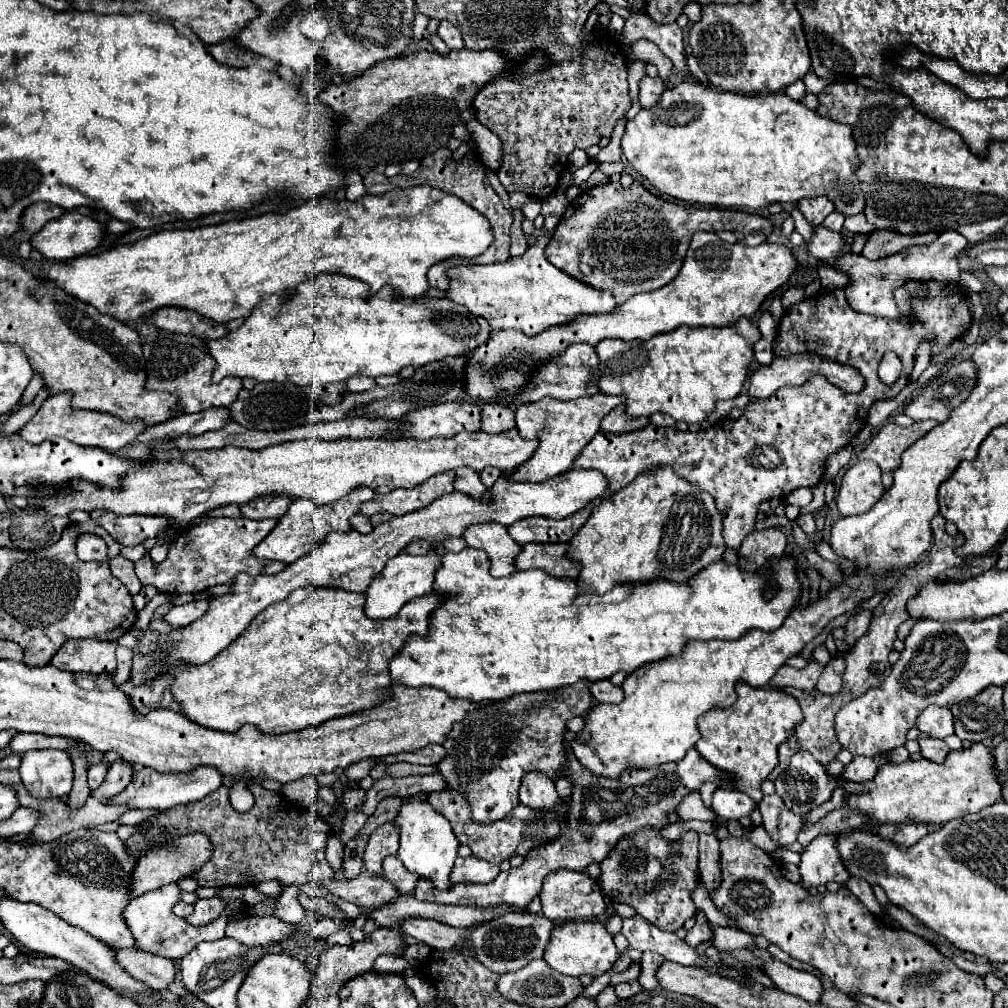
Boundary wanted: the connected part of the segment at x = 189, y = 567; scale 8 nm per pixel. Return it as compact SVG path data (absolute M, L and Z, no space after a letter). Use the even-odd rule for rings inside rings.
M204 518L198 524L190 524L186 532L176 534L168 548L168 556L164 562L154 564L150 554L142 560L134 562L136 574L142 582L142 588L152 584L164 594L192 594L202 592L216 584L232 584L234 576L240 572L246 574L278 574L286 568L286 564L256 560L252 556L252 548L260 544L278 520L244 520L244 518Z

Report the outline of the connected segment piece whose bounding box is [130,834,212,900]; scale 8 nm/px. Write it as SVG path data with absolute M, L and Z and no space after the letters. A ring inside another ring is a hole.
M200 834L184 836L184 840L180 840L180 844L172 844L172 848L156 848L156 852L148 852L148 856L142 856L130 872L130 900L188 876L188 872L192 872L200 860L208 860L208 852L212 852L208 836Z

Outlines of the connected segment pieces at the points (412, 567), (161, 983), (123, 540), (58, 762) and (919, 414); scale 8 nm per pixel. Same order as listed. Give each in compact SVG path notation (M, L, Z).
M430 550L424 556L410 556L410 554L398 554L392 560L388 560L388 564L384 566L384 572L380 572L380 576L376 576L376 580L372 580L372 584L366 590L366 614L372 620L384 620L384 618L392 618L398 614L398 610L404 606L406 600L430 594L434 588L434 574L440 568L440 554Z
M128 948L118 950L118 960L124 966L124 970L128 970L128 974L136 976L138 980L156 990L166 990L176 978L176 964L156 954L136 952Z
M90 512L92 520L96 520L116 542L120 542L122 546L136 546L140 544L144 538L154 538L160 530L168 528L166 520L160 520L156 516L120 516L114 512Z
M32 750L22 754L20 778L34 798L64 798L72 790L72 762L64 750Z
M960 360L960 362L952 364L950 368L946 368L946 370L940 374L940 378L932 380L932 386L926 386L926 388L922 390L922 394L920 394L918 398L914 398L914 400L906 406L904 414L910 416L912 420L928 420L928 418L932 418L932 420L938 420L938 422L946 422L948 416L950 416L950 412L952 412L956 406L960 406L960 404L970 396L970 392L974 390L976 382L978 382L976 364L974 364L972 360Z

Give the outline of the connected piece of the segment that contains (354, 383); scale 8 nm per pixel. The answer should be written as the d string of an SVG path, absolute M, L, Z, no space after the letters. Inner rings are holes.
M352 376L352 378L348 378L348 380L346 380L346 384L348 384L348 390L352 390L352 392L364 392L364 390L372 388L376 382L374 382L372 378L364 378L364 376Z

